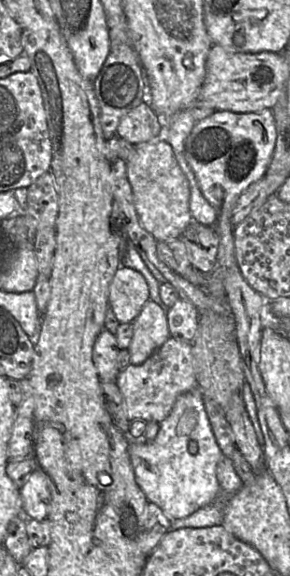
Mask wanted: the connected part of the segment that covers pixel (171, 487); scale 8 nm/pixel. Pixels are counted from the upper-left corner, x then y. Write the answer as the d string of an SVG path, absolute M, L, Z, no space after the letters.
M199 387L180 395L169 415L159 424L159 431L151 442L132 439L128 431L125 436L128 439L128 453L138 485L148 501L158 505L172 521L185 518L219 498L220 487L216 469L224 456L213 434L205 410L204 395Z

